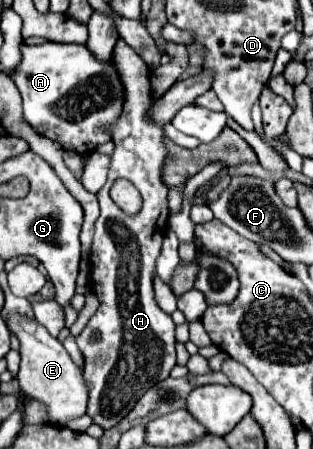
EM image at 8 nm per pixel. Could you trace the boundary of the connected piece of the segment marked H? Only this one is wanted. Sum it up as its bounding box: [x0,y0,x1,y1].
[76,38,176,430]

